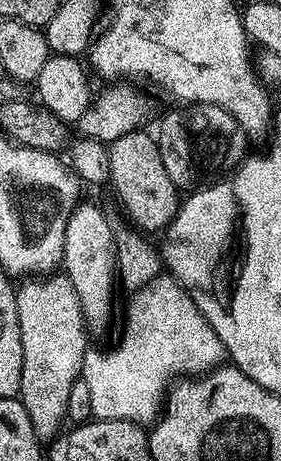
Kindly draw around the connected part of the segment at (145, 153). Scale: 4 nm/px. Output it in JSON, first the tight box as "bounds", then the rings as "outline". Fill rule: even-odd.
{"bounds":[108,129,182,232],"outline":[[[143,129],[131,130],[126,132],[126,136],[118,136],[118,140],[114,140],[108,146],[110,176],[112,177],[110,186],[111,189],[116,189],[116,194],[124,204],[125,210],[142,229],[160,232],[167,228],[174,220],[174,216],[180,208],[182,198],[181,195],[176,195],[179,194],[178,188],[174,184],[174,180],[170,180],[165,166],[162,165],[160,146],[156,143],[155,137],[151,133],[149,135],[144,133]]]}

